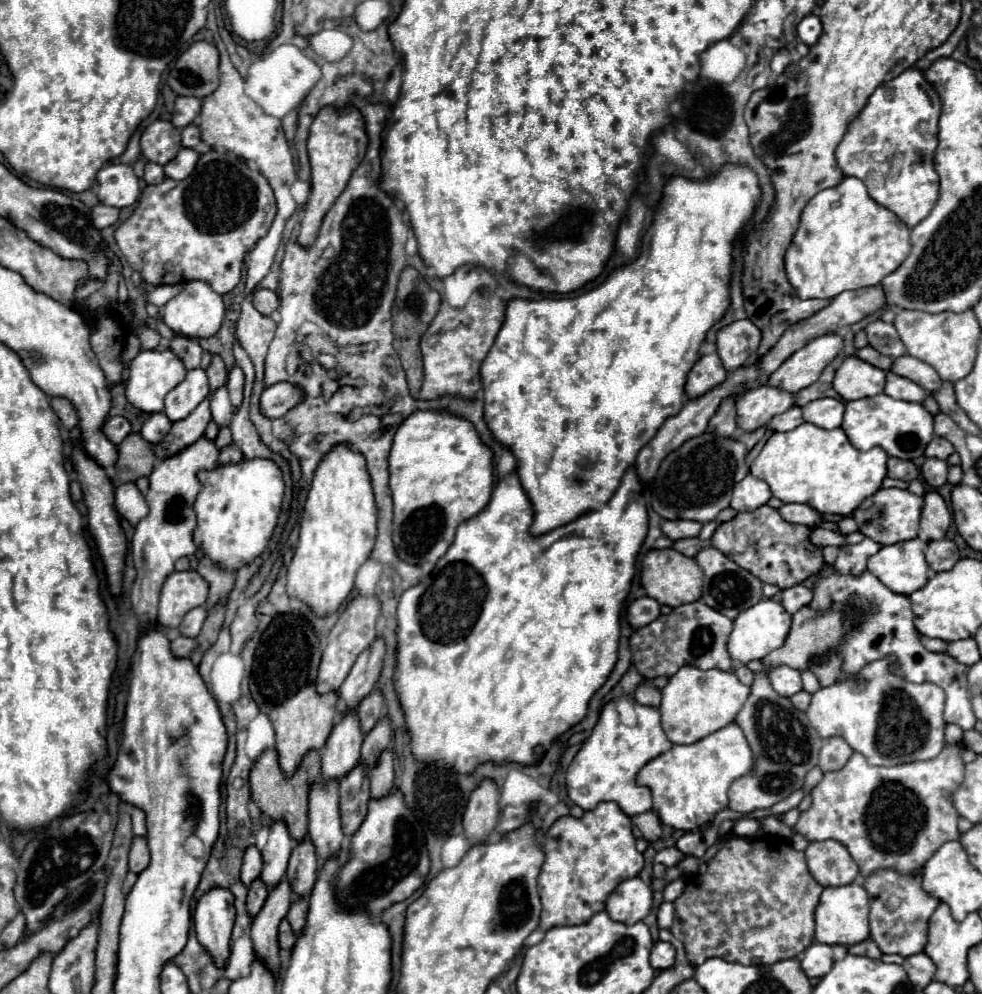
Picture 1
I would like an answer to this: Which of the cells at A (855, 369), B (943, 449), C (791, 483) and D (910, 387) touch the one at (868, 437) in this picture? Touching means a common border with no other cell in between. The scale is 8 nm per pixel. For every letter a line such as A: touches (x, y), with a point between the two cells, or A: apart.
A: touches (865, 397)
B: touches (926, 445)
C: touches (861, 449)
D: touches (901, 399)

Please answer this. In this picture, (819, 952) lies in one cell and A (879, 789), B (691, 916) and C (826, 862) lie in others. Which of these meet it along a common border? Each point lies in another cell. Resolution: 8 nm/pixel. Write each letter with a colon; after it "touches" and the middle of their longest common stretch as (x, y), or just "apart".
A: apart
B: touches (805, 949)
C: apart

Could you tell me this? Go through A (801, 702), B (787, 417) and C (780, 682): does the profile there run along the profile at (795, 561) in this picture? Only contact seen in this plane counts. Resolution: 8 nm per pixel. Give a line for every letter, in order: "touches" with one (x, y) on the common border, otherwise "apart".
A: apart
B: apart
C: apart

